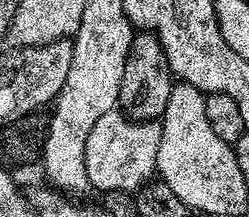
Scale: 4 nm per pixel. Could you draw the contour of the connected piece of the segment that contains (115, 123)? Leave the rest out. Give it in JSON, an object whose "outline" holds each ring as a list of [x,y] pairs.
{"outline":[[[118,108],[97,119],[89,139],[85,139],[87,184],[100,194],[109,191],[135,193],[156,176],[157,151],[161,147],[162,124],[159,121],[135,121]]]}

